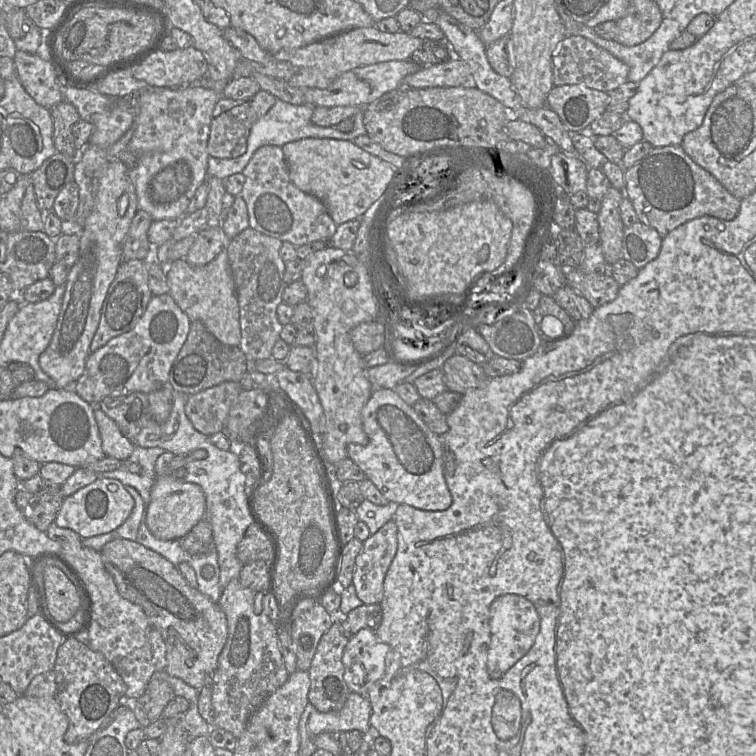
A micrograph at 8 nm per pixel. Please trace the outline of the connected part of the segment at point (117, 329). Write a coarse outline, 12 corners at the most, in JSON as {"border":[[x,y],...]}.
{"border":[[122,261],[90,344],[132,330],[152,297],[147,261]]}

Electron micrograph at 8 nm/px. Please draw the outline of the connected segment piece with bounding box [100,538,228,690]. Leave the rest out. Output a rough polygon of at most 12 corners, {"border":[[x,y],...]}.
{"border":[[136,540],[100,553],[119,594],[199,690],[227,641],[219,604]]}

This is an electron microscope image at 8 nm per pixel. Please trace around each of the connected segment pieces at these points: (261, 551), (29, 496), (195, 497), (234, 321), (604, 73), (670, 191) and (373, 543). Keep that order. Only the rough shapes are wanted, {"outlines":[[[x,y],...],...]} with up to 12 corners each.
{"outlines":[[[252,522],[237,546],[242,565],[272,563],[274,549]],[[61,486],[30,493],[21,487],[15,503],[37,529],[47,532],[64,497]],[[174,454],[155,463],[146,524],[179,540],[206,516],[198,484],[170,475]],[[226,251],[204,266],[166,266],[169,294],[190,321],[239,347]],[[579,35],[552,58],[555,86],[609,93],[629,67]],[[681,145],[625,169],[639,222],[662,237],[741,200]],[[388,521],[364,542],[352,584],[364,604],[380,604],[397,553]]]}

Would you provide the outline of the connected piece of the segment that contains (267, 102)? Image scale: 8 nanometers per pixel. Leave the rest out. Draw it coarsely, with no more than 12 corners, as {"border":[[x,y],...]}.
{"border":[[267,91],[212,118],[209,156],[243,155],[252,125],[278,98]]}

